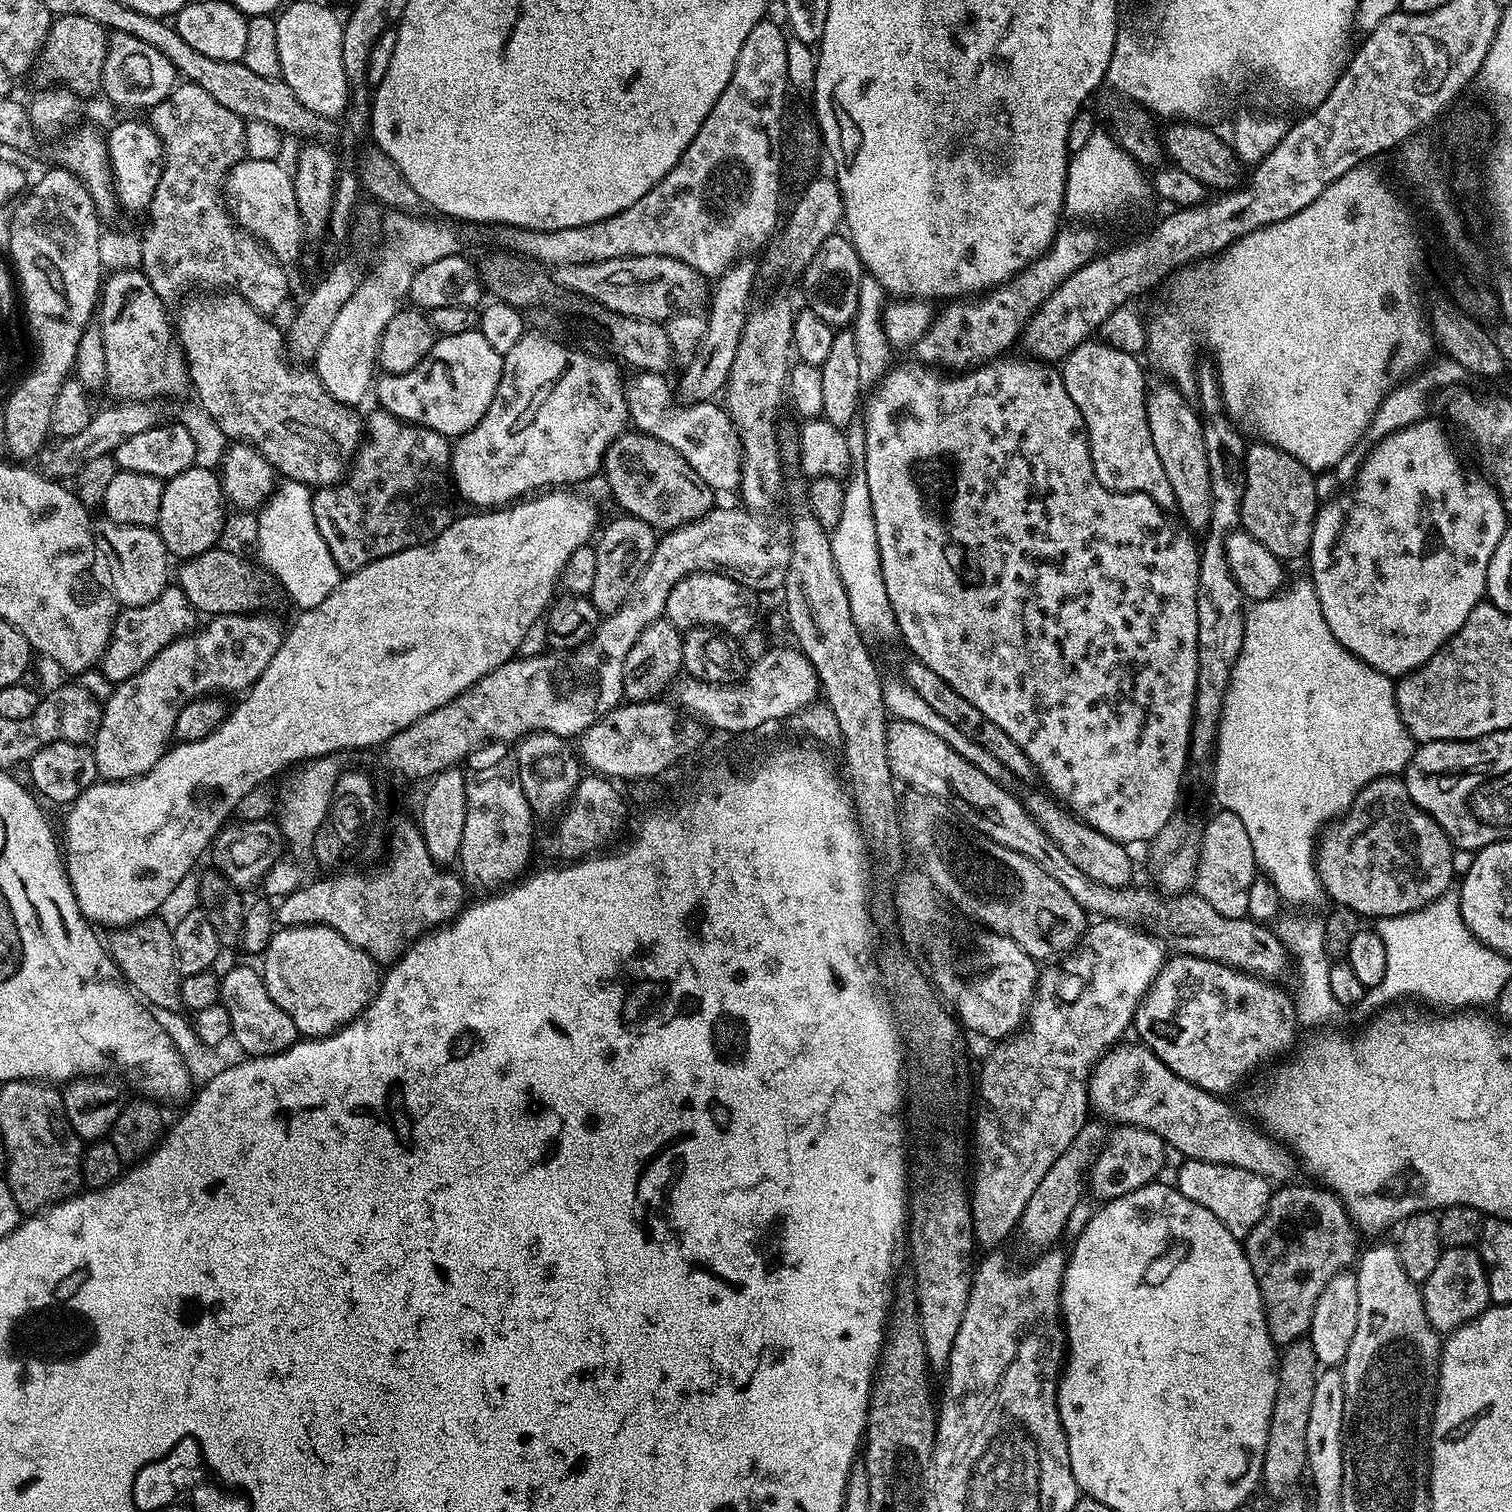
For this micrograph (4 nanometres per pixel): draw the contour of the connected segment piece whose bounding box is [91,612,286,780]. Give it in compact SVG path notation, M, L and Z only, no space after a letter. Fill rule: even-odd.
M235 612L234 614L226 614L225 616L213 616L207 621L209 624L206 625L205 628L200 626L189 632L186 636L179 636L174 642L170 642L170 646L163 648L141 672L134 674L128 680L124 680L121 684L113 687L110 698L103 701L100 725L96 731L94 743L91 745L100 780L132 780L135 776L141 776L151 770L151 768L164 757L164 753L168 751L170 741L173 739L172 731L174 730L174 722L178 718L182 706L186 706L191 700L209 694L224 694L220 692L237 692L237 694L240 694L252 687L252 682L260 677L262 670L266 670L266 666L270 666L270 658L274 658L274 654L278 654L278 646L284 641L284 633L286 631L285 625L280 625L274 617L260 615L261 614L253 614L250 612ZM224 660L248 660L248 676L224 676Z

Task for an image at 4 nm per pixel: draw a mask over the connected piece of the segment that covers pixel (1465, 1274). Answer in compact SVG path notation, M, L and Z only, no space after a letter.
M1475 1247L1444 1248L1430 1278L1422 1285L1424 1309L1430 1326L1438 1334L1451 1334L1466 1322L1478 1318L1490 1306L1488 1270Z

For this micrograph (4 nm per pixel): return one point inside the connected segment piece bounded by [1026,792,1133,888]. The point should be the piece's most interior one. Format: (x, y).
(1106, 861)

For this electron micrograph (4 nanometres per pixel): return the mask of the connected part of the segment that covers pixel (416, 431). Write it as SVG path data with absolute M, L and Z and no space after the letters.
M375 410L366 416L366 431L360 447L343 480L313 491L314 522L318 522L318 534L326 542L334 562L341 573L356 572L362 566L390 554L398 554L407 548L430 542L452 525L454 511L448 501L452 444L449 437L438 434L421 424L399 420L394 414Z

